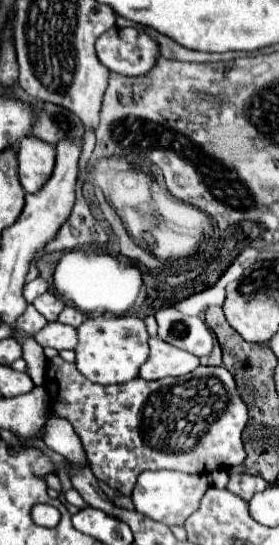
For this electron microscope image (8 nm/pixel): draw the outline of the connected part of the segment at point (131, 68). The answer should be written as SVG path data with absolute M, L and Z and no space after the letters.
M114 27L100 35L96 41L96 53L102 65L110 71L126 77L138 77L156 67L160 45L144 29Z

